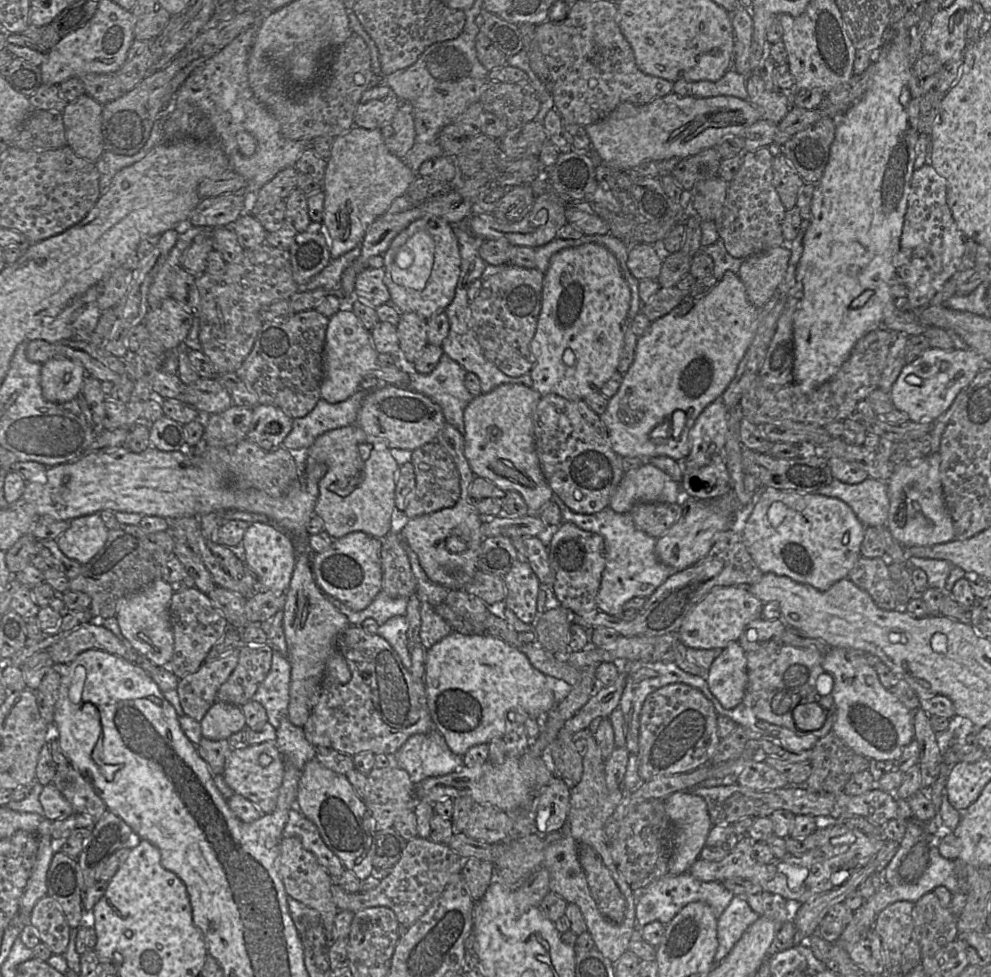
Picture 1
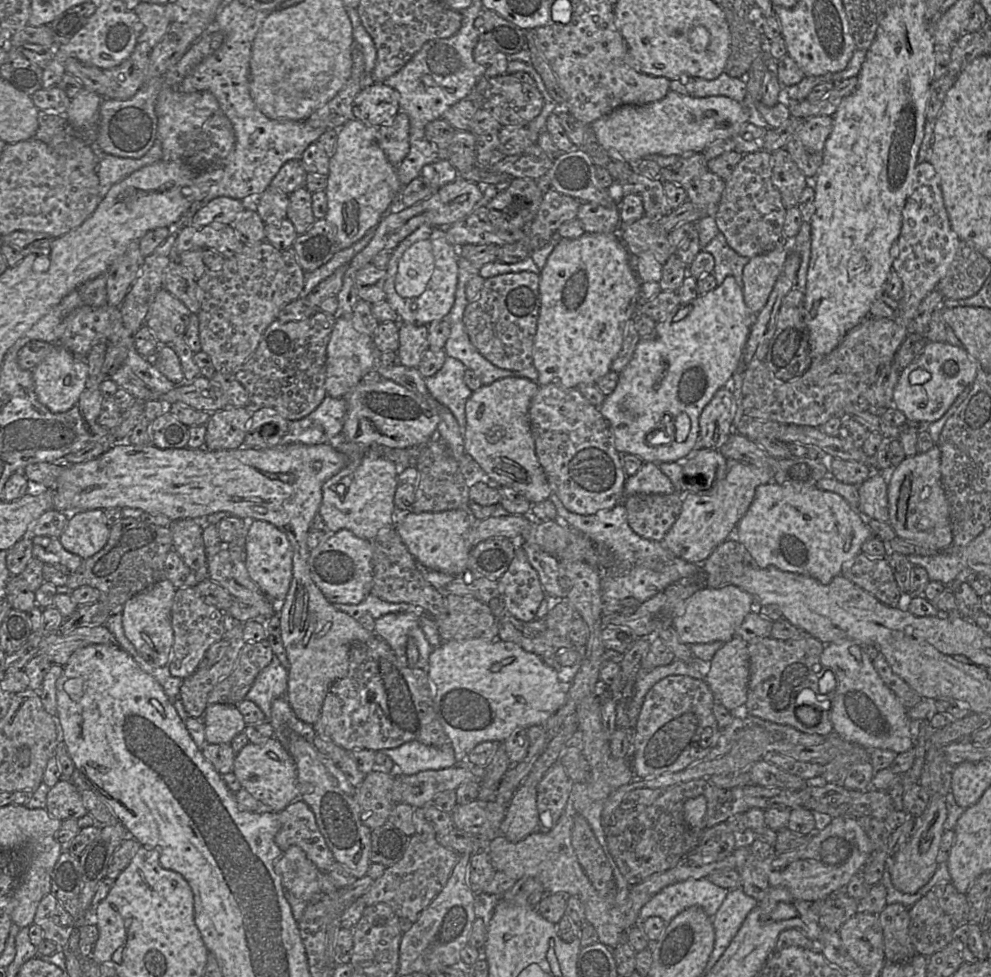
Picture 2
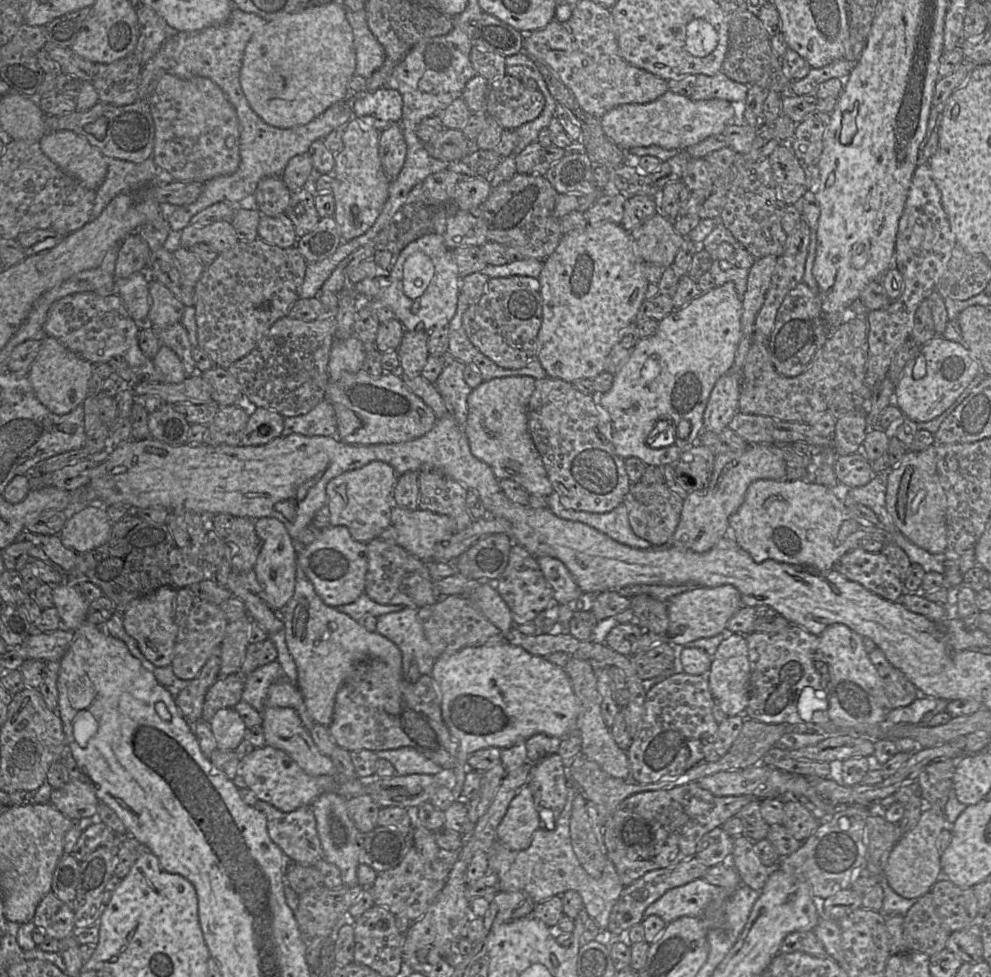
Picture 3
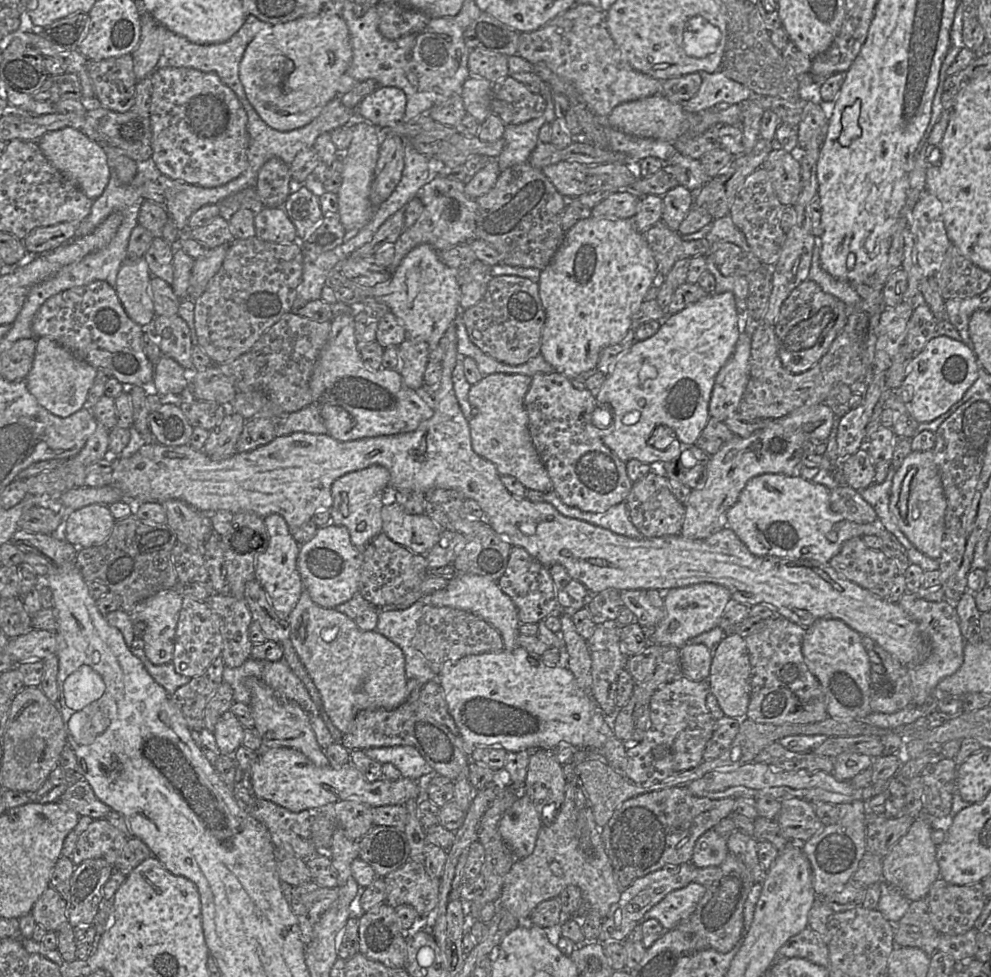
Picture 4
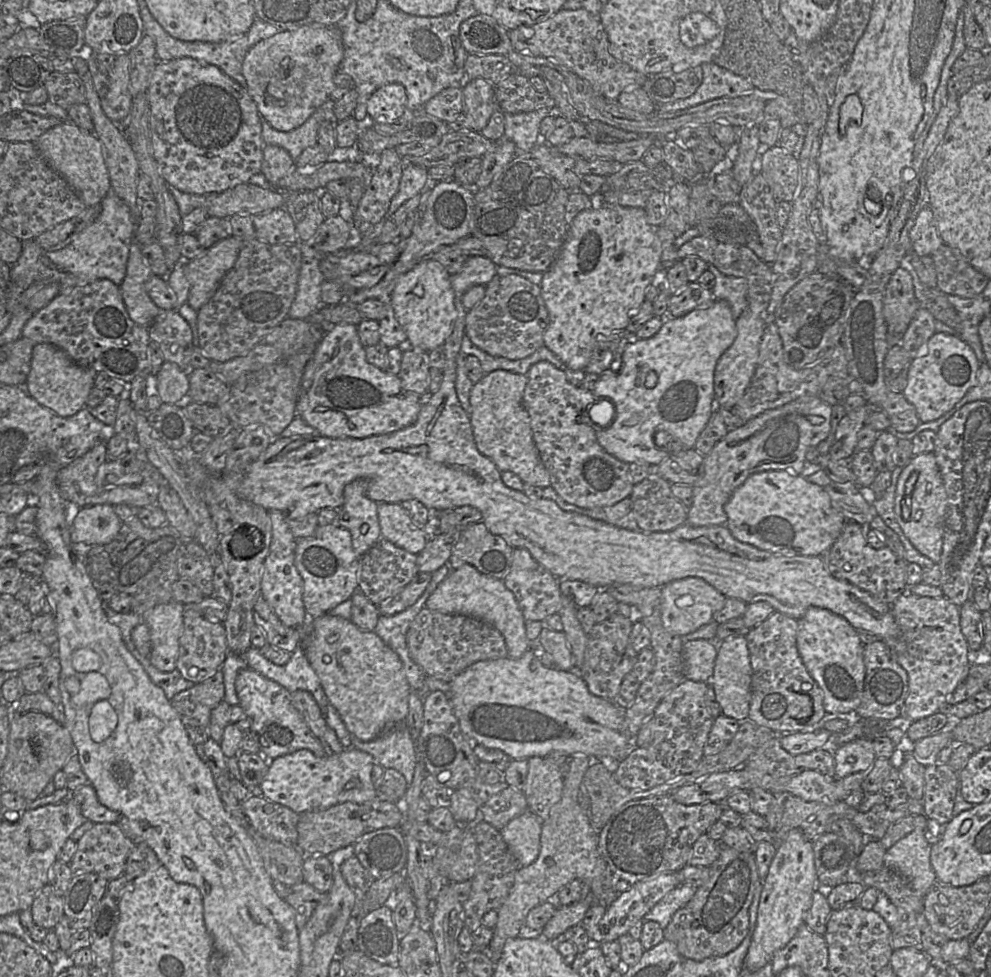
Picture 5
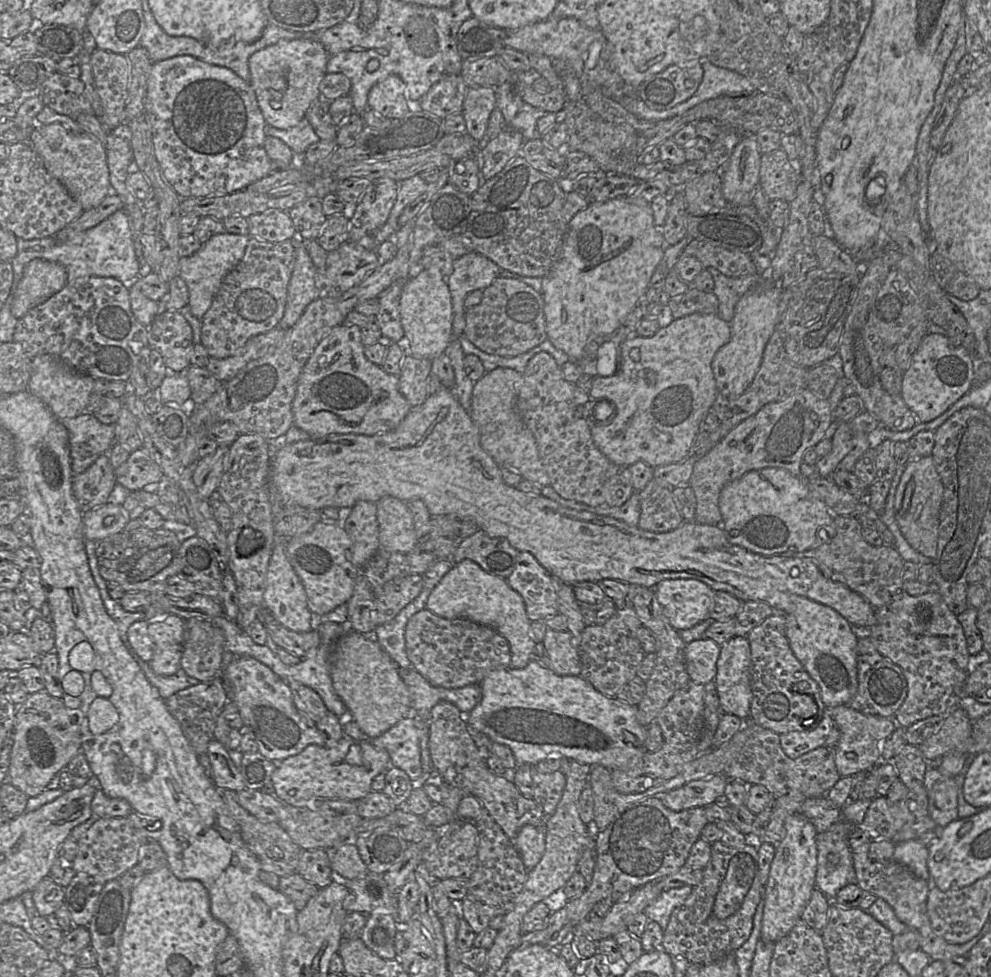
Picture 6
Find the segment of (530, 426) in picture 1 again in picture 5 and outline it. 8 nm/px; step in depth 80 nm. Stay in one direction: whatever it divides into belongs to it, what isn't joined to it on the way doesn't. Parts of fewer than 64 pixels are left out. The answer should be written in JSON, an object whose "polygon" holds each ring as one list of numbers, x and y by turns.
{"polygon":[[503,369,484,374,470,392,470,421,481,454,491,459,501,472,513,472,524,484,543,489,551,486,551,481,535,445,531,420,523,404,527,382,527,375]]}

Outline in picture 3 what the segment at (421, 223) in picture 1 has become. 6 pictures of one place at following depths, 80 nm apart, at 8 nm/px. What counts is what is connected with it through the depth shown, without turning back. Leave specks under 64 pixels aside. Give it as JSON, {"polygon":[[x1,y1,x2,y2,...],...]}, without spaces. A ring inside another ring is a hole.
{"polygon":[[428,233,409,243,398,253,397,259,389,270,389,282,383,286,375,299,386,303,393,310,395,317,401,322,406,331,429,333,438,327,448,327,457,310,461,278,451,249,446,246,441,235],[416,251,425,253,431,259,434,265,434,276,420,297,410,299,404,294,403,266,406,259]]}

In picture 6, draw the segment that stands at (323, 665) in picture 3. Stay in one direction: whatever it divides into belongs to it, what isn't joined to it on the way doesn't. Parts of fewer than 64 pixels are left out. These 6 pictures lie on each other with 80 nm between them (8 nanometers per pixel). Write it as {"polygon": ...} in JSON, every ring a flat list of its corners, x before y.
{"polygon":[[348,630,338,640,331,679,335,692,347,708,348,717,370,737,378,737,403,718,412,716,409,691,399,674,399,667,373,634]]}

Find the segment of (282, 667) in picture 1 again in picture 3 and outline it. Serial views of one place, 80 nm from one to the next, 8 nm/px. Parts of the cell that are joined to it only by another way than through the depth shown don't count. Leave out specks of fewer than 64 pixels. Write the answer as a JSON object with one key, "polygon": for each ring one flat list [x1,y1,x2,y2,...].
{"polygon":[[278,660,258,667,246,677,241,701,262,712,266,706,270,685,281,679,285,679,284,671]]}

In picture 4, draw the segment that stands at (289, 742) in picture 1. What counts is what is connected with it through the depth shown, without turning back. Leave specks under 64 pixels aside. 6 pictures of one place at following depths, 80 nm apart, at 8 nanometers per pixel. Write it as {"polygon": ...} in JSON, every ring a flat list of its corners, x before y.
{"polygon":[[284,658,276,662,269,660,260,661,265,664,262,676,264,683,268,687,272,688,281,698,298,703,298,705,308,716,320,716,329,729,333,741,340,742,343,733,333,725,330,718,325,713,322,700,321,705,319,706,316,706,313,703,304,684,293,673,287,661]]}

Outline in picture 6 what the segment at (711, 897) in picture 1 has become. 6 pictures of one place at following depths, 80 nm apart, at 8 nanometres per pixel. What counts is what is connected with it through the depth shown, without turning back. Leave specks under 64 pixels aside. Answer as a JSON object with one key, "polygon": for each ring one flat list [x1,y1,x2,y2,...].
{"polygon":[[682,886,662,891,658,898,644,909,643,913,651,921,657,922,664,931,673,910,685,901,692,888,691,886]]}

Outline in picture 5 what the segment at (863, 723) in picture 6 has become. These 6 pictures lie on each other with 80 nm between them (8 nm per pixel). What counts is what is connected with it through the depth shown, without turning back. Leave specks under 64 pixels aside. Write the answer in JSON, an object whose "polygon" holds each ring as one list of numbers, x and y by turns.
{"polygon":[[858,738,837,748,834,753,835,778,844,778,857,772,867,773,876,759,873,742]]}

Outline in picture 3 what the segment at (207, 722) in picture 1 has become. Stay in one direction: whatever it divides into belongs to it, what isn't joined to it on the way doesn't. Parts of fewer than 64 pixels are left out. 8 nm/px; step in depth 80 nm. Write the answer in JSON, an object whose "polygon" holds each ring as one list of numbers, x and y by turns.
{"polygon":[[233,708,219,709,209,721,217,749,234,751,244,739,246,725]]}

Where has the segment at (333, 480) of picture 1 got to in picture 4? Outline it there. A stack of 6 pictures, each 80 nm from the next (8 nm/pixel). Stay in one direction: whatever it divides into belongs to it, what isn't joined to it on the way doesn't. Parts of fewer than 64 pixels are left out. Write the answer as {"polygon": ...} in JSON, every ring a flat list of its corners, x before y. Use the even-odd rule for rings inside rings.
{"polygon":[[372,465,341,476,331,486,333,497,333,506,330,509,331,523,337,526,345,526,349,530,352,544,357,548,364,549,371,540,382,532,383,520,381,511,386,505,389,482,390,472,381,465],[342,493,346,493,348,498,349,514,346,517,342,515,340,510],[361,522,366,523,366,528,364,531,359,532,357,526]]}

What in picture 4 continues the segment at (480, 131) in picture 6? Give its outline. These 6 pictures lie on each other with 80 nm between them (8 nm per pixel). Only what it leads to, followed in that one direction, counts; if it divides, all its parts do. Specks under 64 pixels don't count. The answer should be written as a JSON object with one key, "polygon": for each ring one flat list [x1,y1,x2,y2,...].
{"polygon":[[470,76,462,86,462,99,467,114,482,124,491,113,491,83,484,77]]}

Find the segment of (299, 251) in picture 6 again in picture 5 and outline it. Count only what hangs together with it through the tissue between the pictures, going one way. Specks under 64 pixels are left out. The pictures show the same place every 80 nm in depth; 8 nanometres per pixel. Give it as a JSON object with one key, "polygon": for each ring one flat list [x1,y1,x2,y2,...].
{"polygon":[[297,242,301,250,301,268,297,291,289,309,291,319,308,319,322,306,321,285,324,276,319,264,325,254,316,250,309,242]]}

